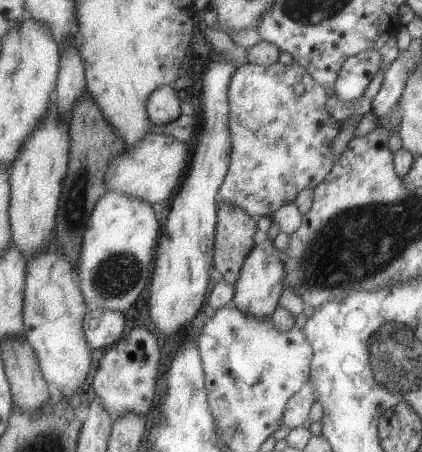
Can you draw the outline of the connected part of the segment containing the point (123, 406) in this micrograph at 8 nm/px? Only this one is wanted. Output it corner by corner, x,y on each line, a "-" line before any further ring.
137,326
102,354
91,380
91,388
112,420
119,419
126,413
144,417
151,410
153,400
157,400
154,383
161,354
156,339
156,336
149,334
145,328

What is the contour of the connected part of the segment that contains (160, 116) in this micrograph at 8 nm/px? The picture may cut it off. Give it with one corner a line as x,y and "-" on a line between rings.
163,86
149,94
145,104
147,119
157,127
173,122
181,115
181,104
174,88

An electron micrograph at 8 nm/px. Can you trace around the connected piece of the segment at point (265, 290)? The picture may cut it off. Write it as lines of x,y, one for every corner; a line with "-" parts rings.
258,236
254,248
243,260
239,277
234,285
234,296
231,304
248,315
257,319
269,319
278,308
278,299
282,294
282,279
284,271
282,263
277,256
278,251
272,244
272,240

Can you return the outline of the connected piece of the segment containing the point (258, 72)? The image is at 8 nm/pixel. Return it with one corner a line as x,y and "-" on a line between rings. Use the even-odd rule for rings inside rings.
279,62
269,67
244,63
235,69
230,77
226,93
228,101
228,132
230,139
229,167
217,190
218,205
227,205
243,210
249,217
271,217
283,204
291,203
295,196
304,189
311,189
331,171
335,160
331,155
330,145
338,134
339,122
325,110
329,93
318,86
299,64
283,66
-
301,82
305,92
297,96
293,84

